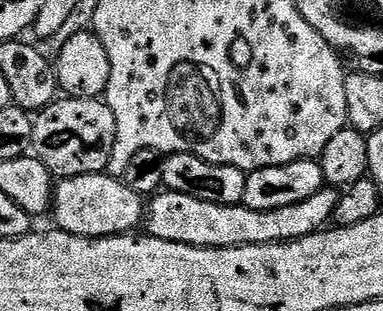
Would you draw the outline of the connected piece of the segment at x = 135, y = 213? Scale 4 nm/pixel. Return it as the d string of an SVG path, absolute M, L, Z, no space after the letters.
M108 174L95 176L71 176L56 185L51 205L51 216L57 219L56 227L76 236L124 236L142 227L147 208L143 197L126 186L124 179Z

